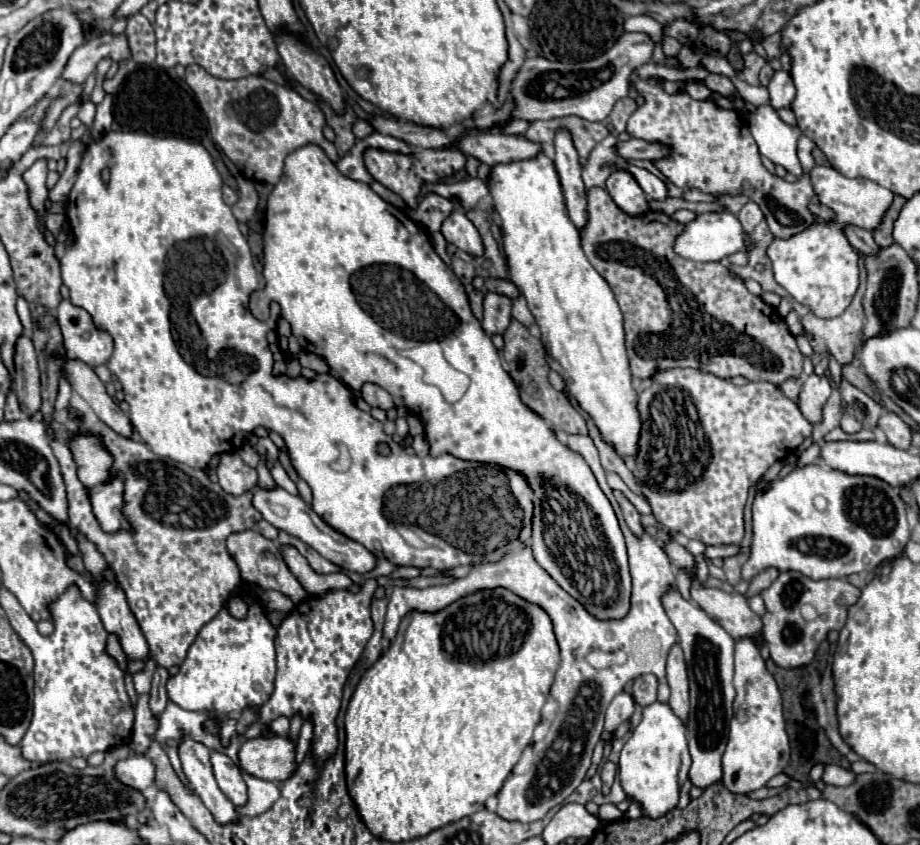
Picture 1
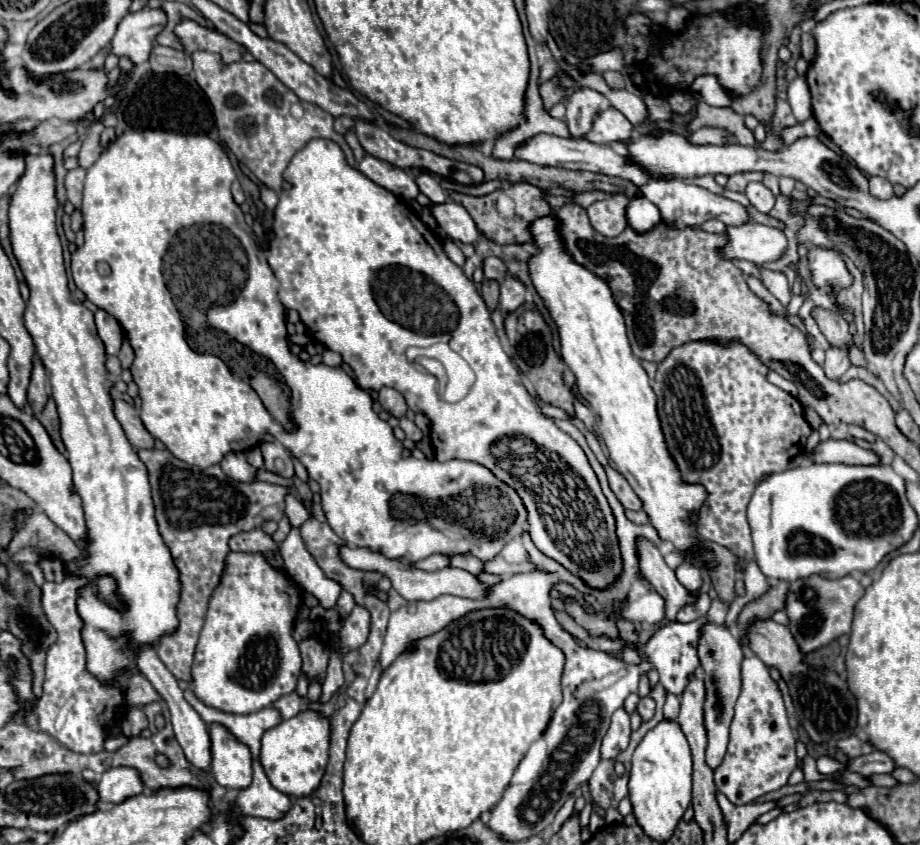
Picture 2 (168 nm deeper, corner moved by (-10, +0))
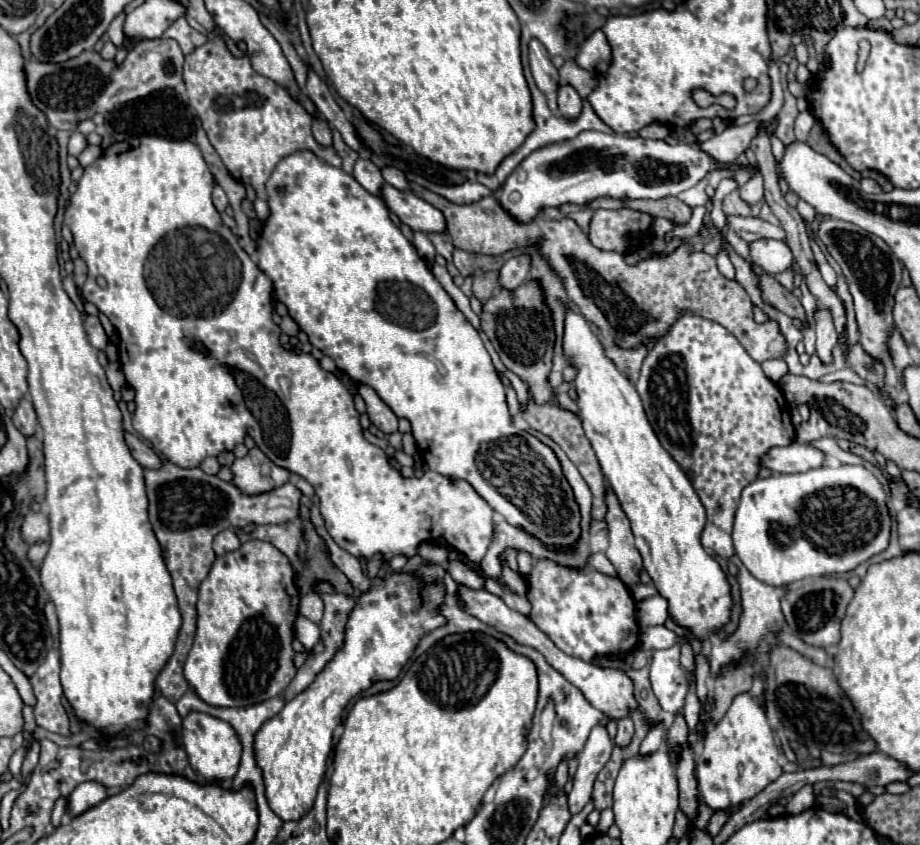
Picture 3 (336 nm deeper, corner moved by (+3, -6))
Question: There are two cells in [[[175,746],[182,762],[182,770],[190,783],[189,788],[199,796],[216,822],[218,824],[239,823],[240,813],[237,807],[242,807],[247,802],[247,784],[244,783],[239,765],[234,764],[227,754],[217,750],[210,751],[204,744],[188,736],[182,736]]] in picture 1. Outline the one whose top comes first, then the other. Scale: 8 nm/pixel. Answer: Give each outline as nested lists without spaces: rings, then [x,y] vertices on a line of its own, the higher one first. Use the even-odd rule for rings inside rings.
[[[182,736],[175,746],[182,762],[182,770],[190,783],[189,788],[199,796],[216,822],[218,824],[239,823],[240,813],[237,807],[218,788],[210,765],[209,748],[188,736]]]
[[[217,750],[210,753],[210,765],[218,788],[222,790],[224,796],[230,799],[235,807],[246,804],[247,784],[244,783],[239,765],[234,764],[227,754]]]

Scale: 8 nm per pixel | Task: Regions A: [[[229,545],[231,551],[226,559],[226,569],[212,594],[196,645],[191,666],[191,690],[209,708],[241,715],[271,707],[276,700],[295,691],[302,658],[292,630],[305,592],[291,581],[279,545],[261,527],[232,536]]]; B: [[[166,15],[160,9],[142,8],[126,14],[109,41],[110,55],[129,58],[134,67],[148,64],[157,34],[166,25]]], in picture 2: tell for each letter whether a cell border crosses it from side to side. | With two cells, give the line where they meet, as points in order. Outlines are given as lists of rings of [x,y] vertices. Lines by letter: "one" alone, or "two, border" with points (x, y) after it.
A: two, border (231, 551), (259, 553), (274, 567), (286, 573)
B: one

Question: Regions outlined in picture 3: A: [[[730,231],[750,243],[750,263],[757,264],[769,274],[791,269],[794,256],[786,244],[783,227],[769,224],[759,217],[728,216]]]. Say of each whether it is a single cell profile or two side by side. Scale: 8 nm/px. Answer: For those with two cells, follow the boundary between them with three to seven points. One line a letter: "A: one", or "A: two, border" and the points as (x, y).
A: two, border (785, 242), (764, 237), (750, 243)

